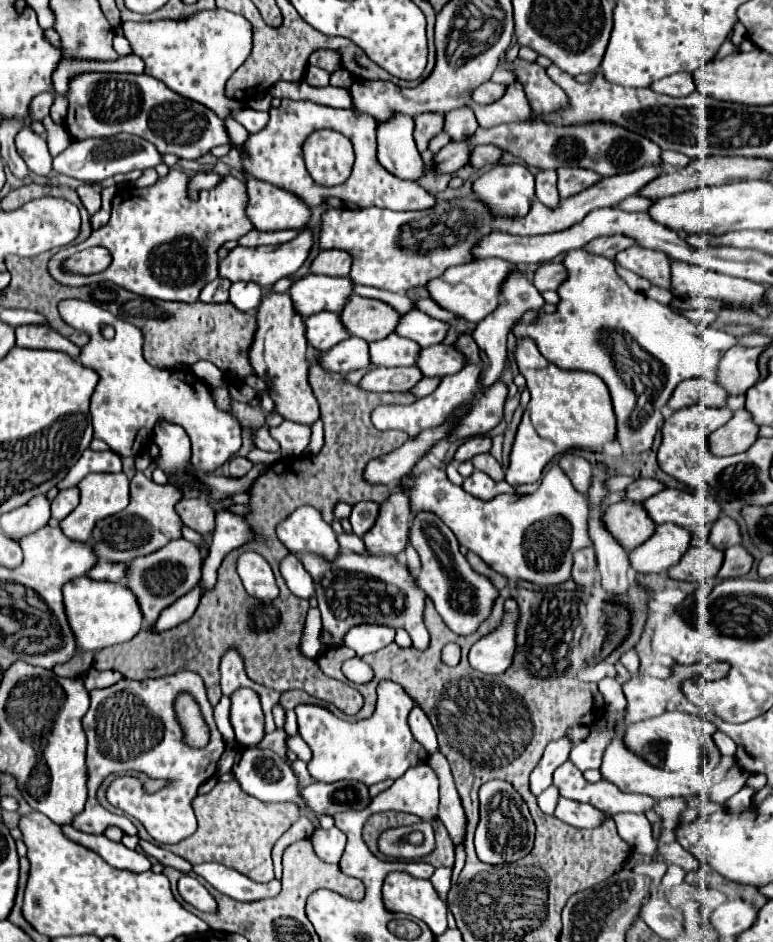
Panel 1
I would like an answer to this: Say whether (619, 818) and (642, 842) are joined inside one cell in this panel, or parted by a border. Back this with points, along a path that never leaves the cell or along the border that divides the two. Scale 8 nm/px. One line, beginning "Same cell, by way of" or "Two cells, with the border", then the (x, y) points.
Same cell, by way of (634, 830), (642, 832)

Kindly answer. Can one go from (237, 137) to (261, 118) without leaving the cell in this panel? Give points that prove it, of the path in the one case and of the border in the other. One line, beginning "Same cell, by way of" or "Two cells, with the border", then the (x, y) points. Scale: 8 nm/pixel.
Two cells, with the border (232, 115), (232, 117), (238, 123), (240, 123), (240, 125), (243, 125), (251, 134)

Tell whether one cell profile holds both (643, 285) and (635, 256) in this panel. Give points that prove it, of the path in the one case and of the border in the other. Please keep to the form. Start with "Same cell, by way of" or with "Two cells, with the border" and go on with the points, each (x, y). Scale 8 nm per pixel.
Two cells, with the border (615, 260), (624, 269), (647, 279), (652, 285)

